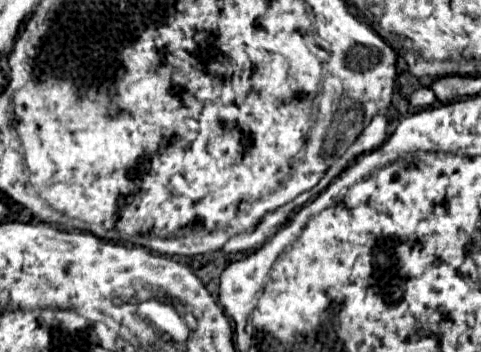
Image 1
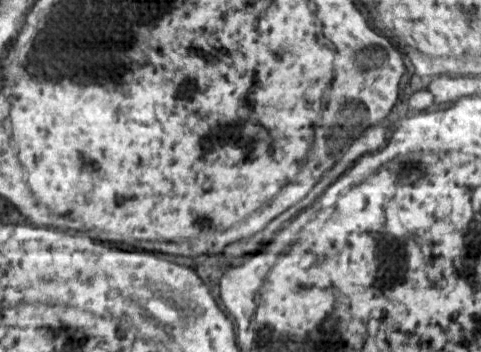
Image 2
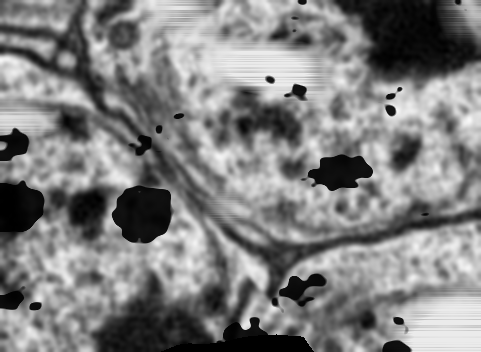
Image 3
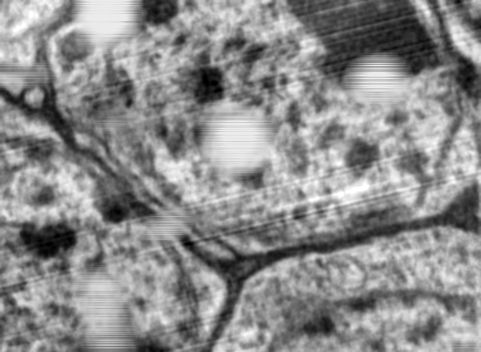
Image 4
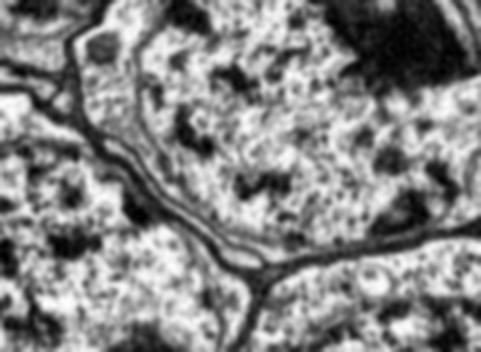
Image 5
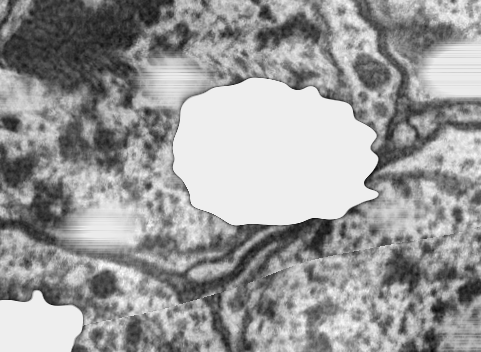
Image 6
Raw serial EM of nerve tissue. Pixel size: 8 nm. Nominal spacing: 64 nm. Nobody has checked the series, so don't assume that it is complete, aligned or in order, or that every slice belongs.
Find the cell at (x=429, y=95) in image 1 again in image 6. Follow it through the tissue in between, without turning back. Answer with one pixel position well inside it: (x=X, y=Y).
(x=404, y=136)

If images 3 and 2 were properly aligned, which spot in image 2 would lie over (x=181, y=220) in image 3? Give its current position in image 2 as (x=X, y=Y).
(x=298, y=259)

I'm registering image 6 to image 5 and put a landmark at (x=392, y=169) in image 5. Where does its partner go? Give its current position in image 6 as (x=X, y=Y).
(x=69, y=163)

